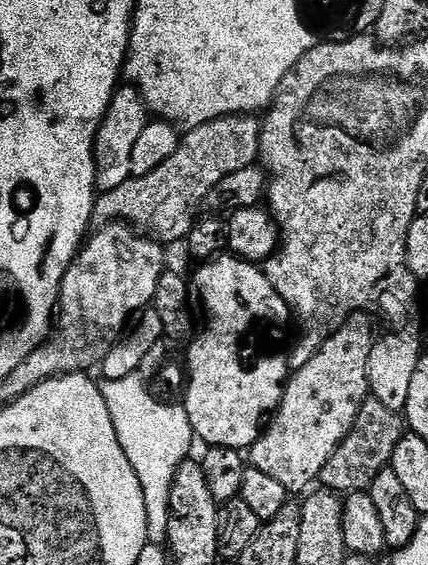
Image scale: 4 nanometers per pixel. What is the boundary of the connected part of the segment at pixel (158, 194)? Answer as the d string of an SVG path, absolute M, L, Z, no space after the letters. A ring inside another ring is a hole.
M254 115L221 117L195 125L187 133L190 134L187 137L185 134L176 155L172 155L168 163L160 163L156 171L143 177L131 177L120 183L116 191L102 193L94 202L93 220L102 227L125 223L143 234L153 235L166 247L173 241L185 242L196 224L198 208L205 206L207 195L224 183L228 175L236 175L236 171L244 171L259 160L262 121Z

